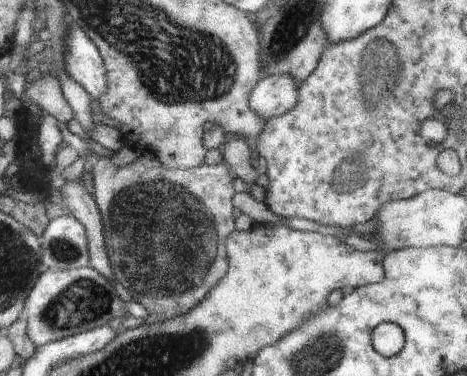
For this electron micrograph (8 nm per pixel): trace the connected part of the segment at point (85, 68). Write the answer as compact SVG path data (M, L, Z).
M74 22L70 23L66 40L68 52L64 66L68 76L80 84L95 102L99 101L100 96L106 96L108 74L98 48L78 26L75 26Z

